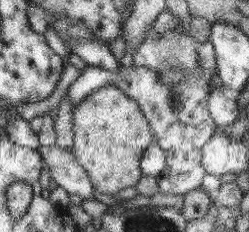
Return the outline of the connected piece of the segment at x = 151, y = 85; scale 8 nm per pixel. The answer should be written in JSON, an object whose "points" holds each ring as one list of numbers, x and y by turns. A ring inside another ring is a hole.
{"points":[[210,39,197,44,197,54,199,54,203,76,197,76,182,68,171,68,169,72,157,74,139,66,123,67,115,72,87,66,85,70,80,71,80,76,66,92,69,102,74,106,87,96,91,96,91,92,103,86,113,85,138,103,149,122,152,133,158,138,157,144,166,156,165,168,156,176,159,191,163,195,183,195,202,188,202,180,206,173,202,163,202,148,213,137,217,128,208,112,207,102,209,79,216,69,215,48]]}

